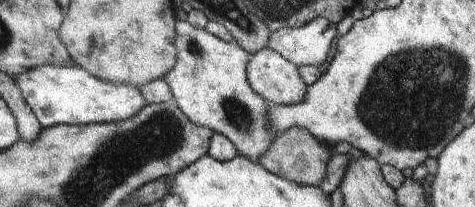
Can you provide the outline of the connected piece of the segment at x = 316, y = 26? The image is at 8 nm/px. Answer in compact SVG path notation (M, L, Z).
M315 18L305 26L270 33L267 49L277 52L294 66L320 67L329 58L337 27L325 18Z

